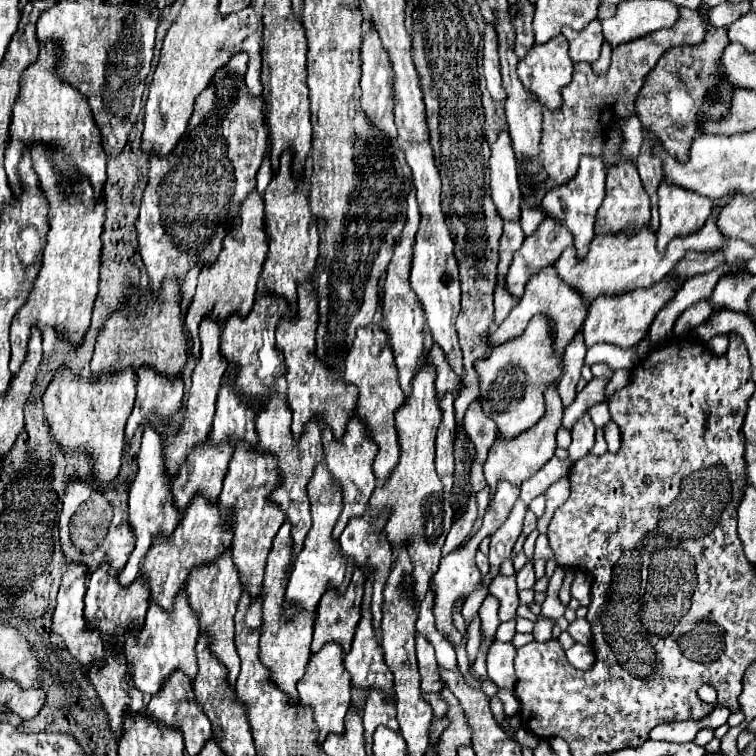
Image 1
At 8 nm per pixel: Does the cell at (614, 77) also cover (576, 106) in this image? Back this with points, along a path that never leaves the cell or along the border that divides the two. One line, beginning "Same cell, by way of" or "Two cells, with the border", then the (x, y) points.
Same cell, by way of (598, 99)

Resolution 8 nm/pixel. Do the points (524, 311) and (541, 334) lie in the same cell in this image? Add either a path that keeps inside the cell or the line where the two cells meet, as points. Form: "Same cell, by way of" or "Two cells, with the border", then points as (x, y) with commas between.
Two cells, with the border (499, 345), (521, 336), (527, 329), (529, 322), (536, 315), (545, 315), (548, 316), (549, 322), (552, 324), (552, 351), (556, 355), (562, 355)

